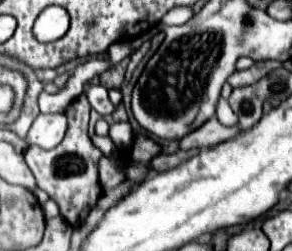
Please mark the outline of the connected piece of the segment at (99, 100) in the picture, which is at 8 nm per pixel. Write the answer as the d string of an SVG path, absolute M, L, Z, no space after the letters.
M95 84L87 90L87 98L91 102L91 108L97 110L101 116L107 116L107 114L113 114L117 110L117 106L109 100L107 96L107 88L102 84Z

